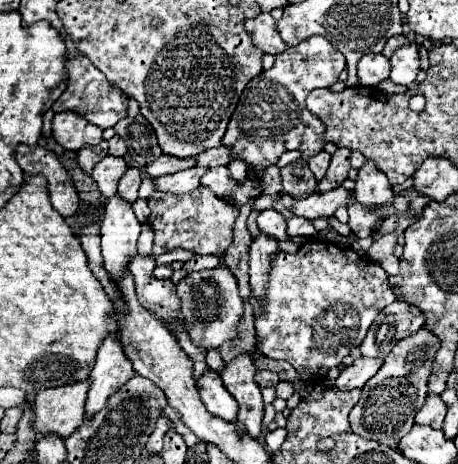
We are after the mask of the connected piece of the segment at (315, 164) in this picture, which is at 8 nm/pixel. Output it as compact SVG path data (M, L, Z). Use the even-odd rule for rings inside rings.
M321 151L321 153L317 153L315 157L309 159L309 169L313 171L313 175L315 175L317 181L321 181L321 179L325 177L325 171L327 171L329 159L331 159L331 155L325 153L325 151Z

